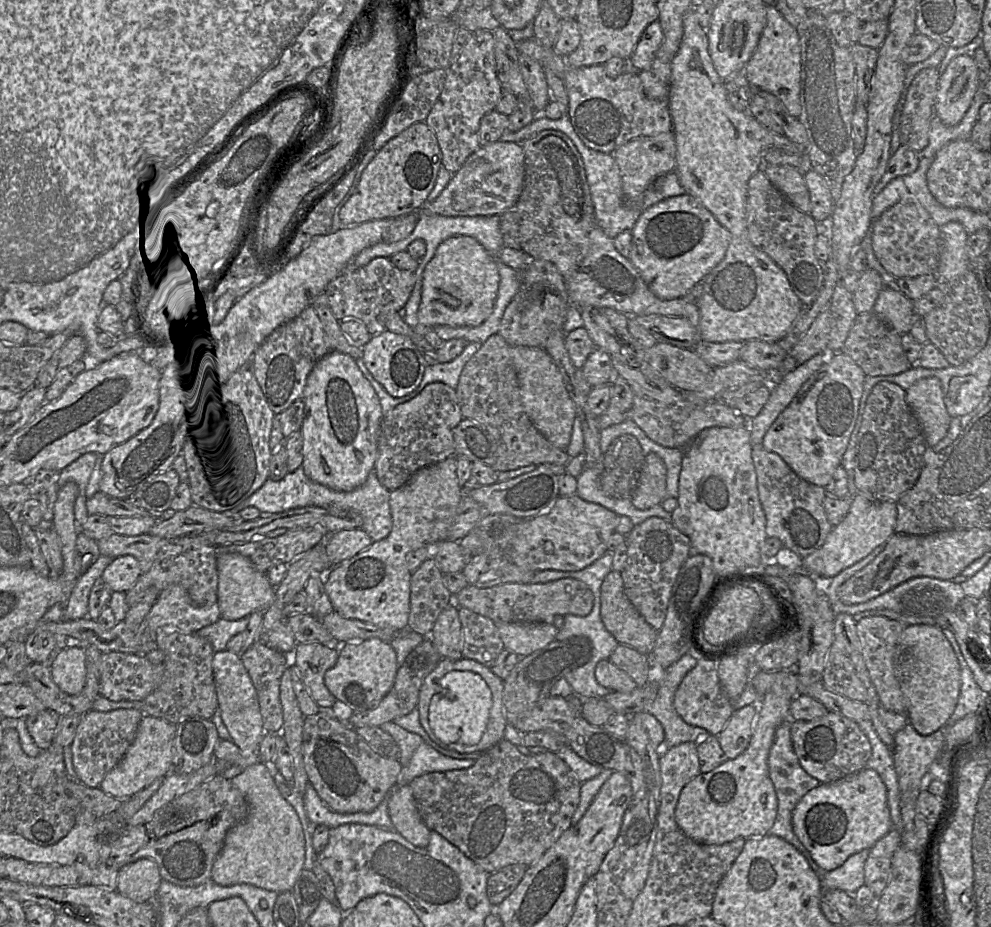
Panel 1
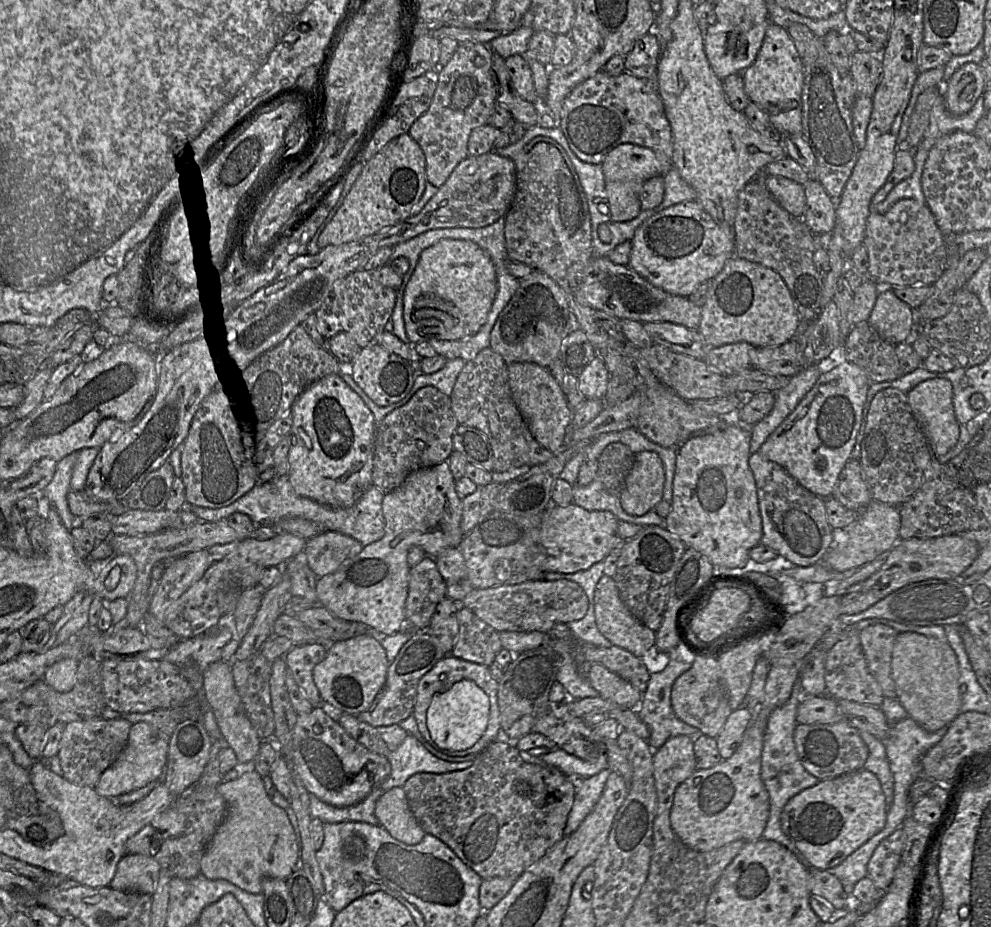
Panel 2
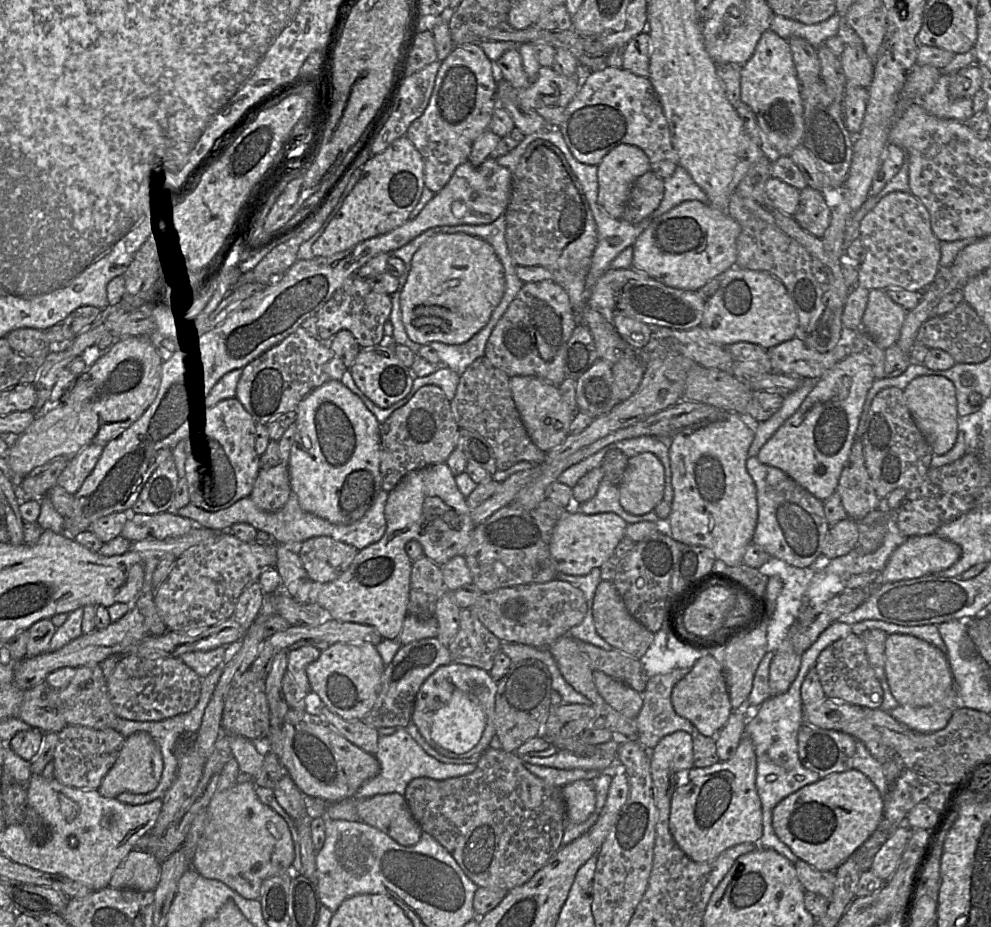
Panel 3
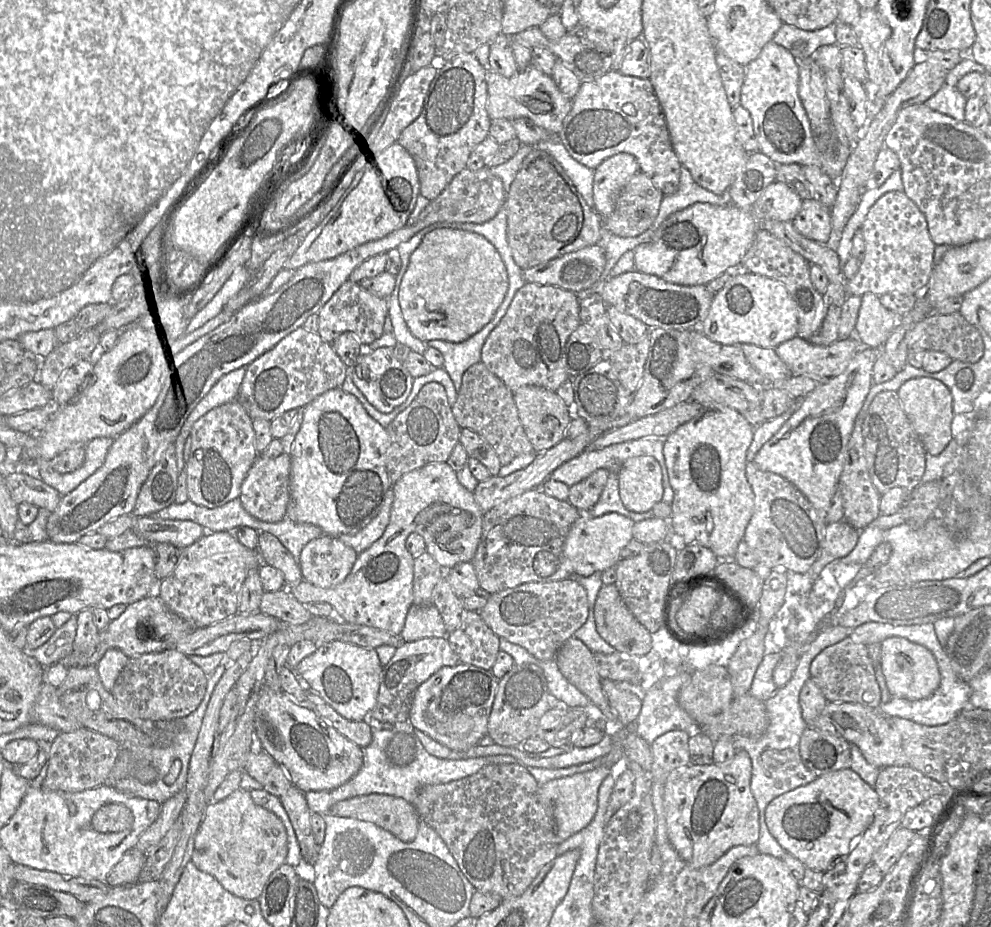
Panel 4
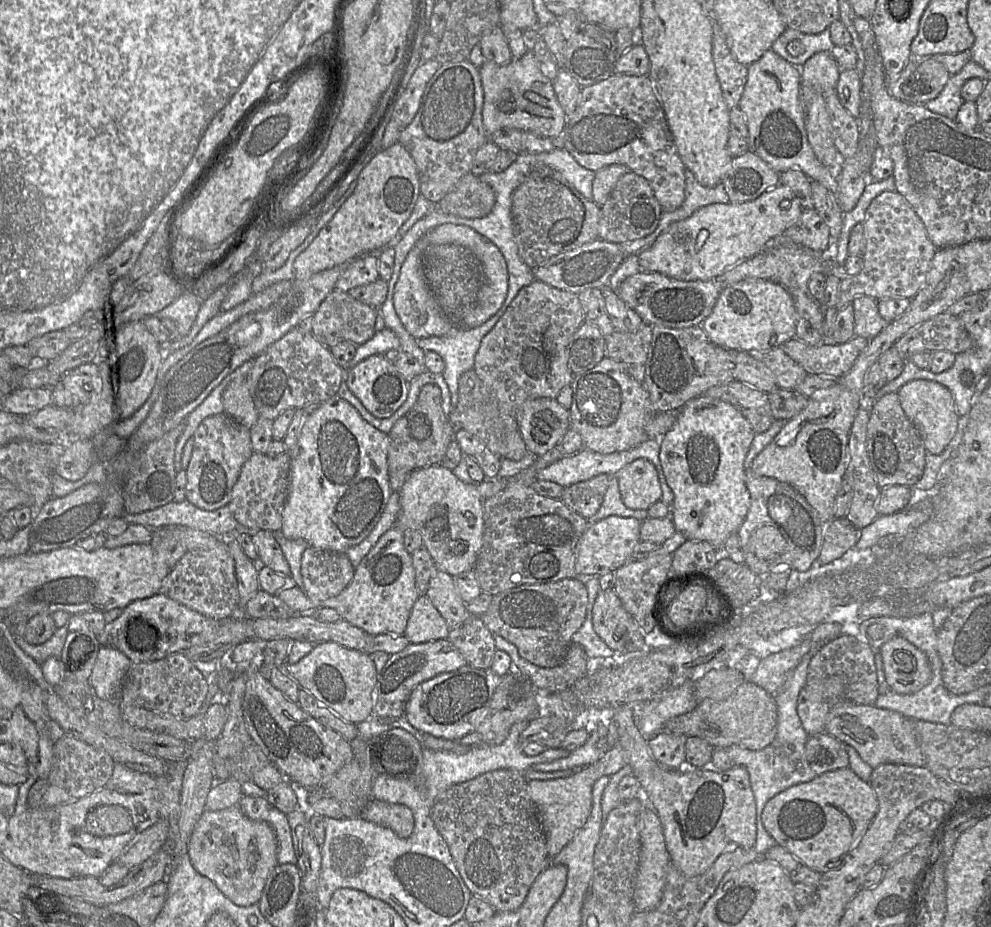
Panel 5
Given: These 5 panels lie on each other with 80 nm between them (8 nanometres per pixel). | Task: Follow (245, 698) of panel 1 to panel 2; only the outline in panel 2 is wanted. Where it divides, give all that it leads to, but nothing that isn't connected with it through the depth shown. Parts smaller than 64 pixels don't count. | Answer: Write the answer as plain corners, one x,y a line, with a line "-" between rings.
219,660
209,665
204,671
203,689
209,710
215,715
220,732
236,754
238,764
252,764
262,740
253,728
243,708
241,698
236,690
232,673
232,664

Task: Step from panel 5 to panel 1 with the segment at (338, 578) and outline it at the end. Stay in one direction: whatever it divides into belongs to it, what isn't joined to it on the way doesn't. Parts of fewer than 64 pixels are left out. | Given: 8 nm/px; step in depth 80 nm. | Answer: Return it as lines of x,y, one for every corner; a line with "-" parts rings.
361,528
328,533
324,536
324,540
331,567
352,558
373,543

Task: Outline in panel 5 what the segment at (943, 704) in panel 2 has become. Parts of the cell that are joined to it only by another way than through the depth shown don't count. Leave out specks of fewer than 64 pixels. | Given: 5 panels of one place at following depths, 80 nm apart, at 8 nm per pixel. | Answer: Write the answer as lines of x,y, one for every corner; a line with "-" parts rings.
893,637
879,651
890,690
912,694
930,682
932,670
926,654
905,638

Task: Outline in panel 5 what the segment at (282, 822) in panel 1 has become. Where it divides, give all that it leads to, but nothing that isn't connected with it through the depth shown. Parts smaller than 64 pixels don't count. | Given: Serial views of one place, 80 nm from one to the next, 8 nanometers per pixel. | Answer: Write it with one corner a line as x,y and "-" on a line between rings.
237,804
220,811
204,811
189,840
188,855
198,873
212,880
234,904
247,907
259,902
268,877
278,865
277,848
273,828
246,817

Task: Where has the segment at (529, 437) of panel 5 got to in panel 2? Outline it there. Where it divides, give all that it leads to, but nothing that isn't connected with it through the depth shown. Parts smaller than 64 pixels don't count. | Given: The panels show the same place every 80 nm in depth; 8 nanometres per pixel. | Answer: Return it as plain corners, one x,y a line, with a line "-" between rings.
531,362
508,364
512,398
531,434
544,448
556,454
564,448
566,432
571,428
574,410
570,408
562,387
549,368

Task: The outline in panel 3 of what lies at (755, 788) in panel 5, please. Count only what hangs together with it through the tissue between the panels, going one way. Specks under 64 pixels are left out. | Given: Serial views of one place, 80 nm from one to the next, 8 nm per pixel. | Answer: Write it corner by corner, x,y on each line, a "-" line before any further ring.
838,621
833,622
820,634
811,647
802,654
799,672
789,690
784,694
771,696
756,710
746,712
748,720
745,735
752,740
755,747
757,762
756,789
763,812
763,834
758,846
776,851
793,864
800,859
777,837
772,825
773,809
790,794
821,779
817,773
802,765
798,754
798,733
805,723
801,698
802,683
811,668
814,668
820,653
835,641
844,639
851,633
851,625

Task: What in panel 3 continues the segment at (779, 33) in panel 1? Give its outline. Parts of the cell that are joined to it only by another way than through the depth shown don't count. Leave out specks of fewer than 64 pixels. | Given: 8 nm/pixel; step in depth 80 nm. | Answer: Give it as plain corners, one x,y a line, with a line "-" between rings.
771,29
765,31
755,49
753,56
741,70
741,101
754,112
761,128
767,150
776,156
789,156
798,146
803,144
804,138
804,107
801,98
801,85
797,77
789,42

